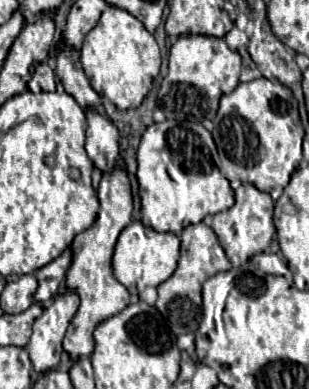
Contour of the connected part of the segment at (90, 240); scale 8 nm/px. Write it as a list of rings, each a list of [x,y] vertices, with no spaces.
[[[124,163],[116,165],[112,171],[106,171],[102,175],[102,181],[98,187],[98,201],[100,201],[100,211],[98,211],[94,225],[90,229],[86,229],[84,233],[80,233],[78,239],[74,239],[74,243],[72,243],[74,259],[66,273],[66,287],[80,295],[80,307],[78,307],[74,319],[70,321],[68,333],[64,337],[64,351],[70,355],[70,359],[80,357],[80,355],[92,355],[94,327],[100,321],[104,321],[106,317],[120,313],[130,303],[128,289],[120,281],[116,281],[116,277],[112,273],[112,255],[114,255],[116,239],[118,239],[120,231],[132,221],[132,211],[134,211],[132,187],[130,187]]]

